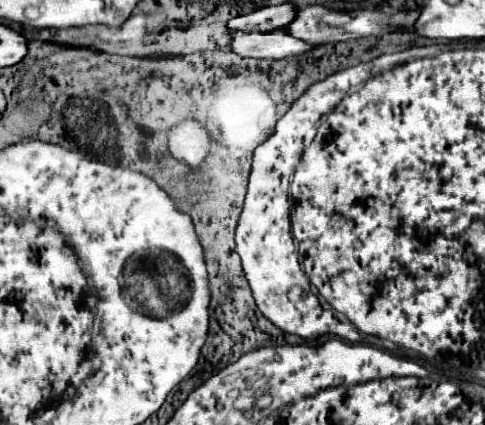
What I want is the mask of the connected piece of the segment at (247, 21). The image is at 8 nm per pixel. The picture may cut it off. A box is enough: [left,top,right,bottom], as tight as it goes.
[228,3,298,31]

